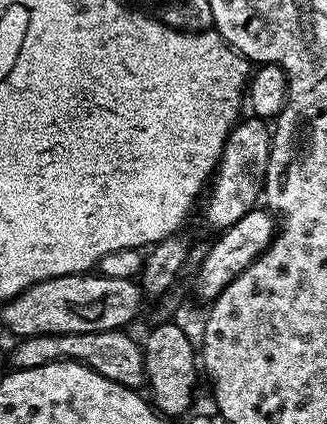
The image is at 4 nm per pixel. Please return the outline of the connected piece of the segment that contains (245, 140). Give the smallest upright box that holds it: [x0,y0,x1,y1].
[203,118,272,233]

